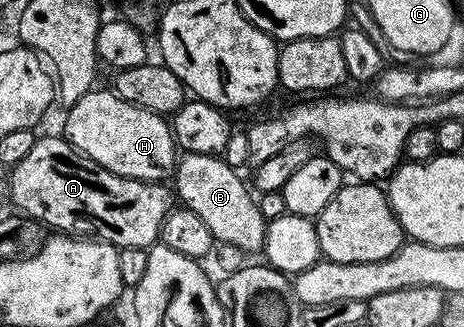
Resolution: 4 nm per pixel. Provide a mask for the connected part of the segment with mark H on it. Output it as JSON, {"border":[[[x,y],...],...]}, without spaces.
{"border":[[[91,90],[69,105],[64,138],[71,149],[117,176],[129,180],[165,181],[173,173],[180,156],[169,123],[147,108],[124,102],[112,90],[98,91]]]}

